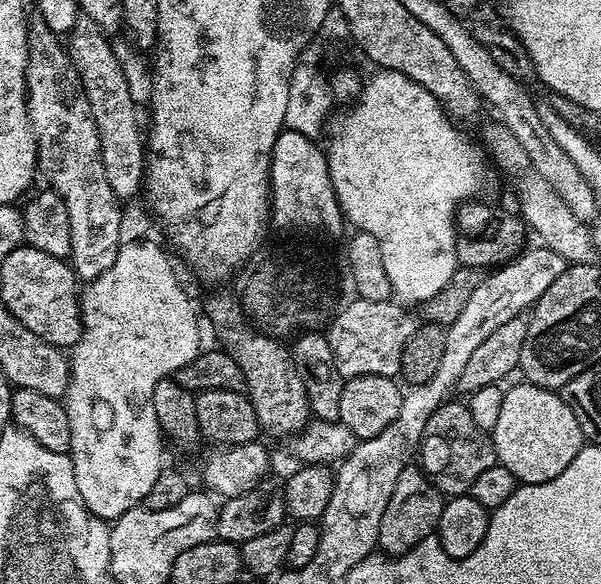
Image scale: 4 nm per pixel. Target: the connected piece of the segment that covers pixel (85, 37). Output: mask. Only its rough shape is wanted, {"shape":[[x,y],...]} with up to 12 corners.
{"shape":[[80,16],[66,34],[97,122],[106,181],[141,193],[146,138],[115,45]]}

